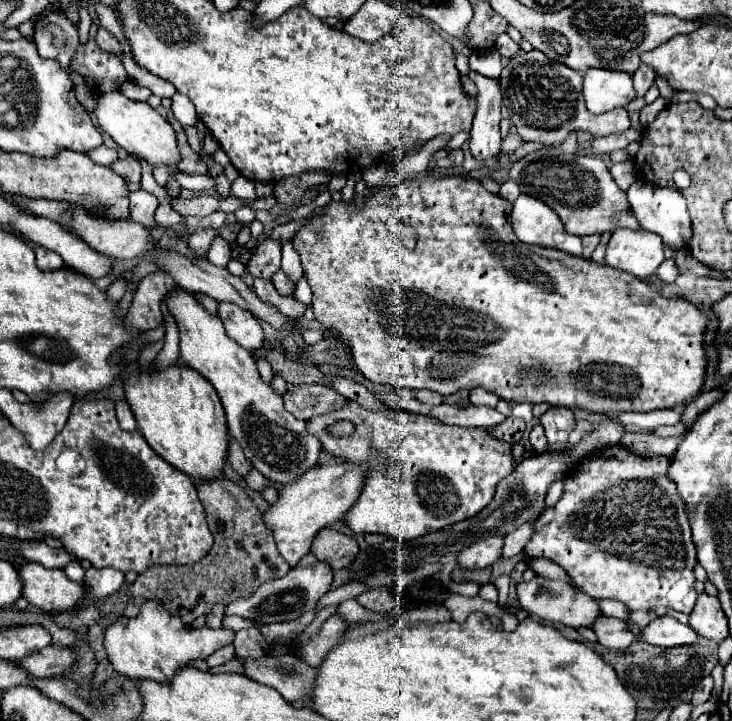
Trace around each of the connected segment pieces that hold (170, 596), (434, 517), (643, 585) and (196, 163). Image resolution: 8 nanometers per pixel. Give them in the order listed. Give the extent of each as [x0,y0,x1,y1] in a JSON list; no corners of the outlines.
[[128,478,290,624],[308,402,514,540],[524,446,698,614],[168,114,206,174]]

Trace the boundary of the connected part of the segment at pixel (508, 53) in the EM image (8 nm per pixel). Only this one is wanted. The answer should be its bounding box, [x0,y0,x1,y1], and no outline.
[496,34,518,58]

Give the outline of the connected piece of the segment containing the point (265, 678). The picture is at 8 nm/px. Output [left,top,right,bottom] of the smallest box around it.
[244,654,318,702]

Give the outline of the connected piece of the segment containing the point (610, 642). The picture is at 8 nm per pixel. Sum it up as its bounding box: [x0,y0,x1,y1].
[592,616,636,650]

